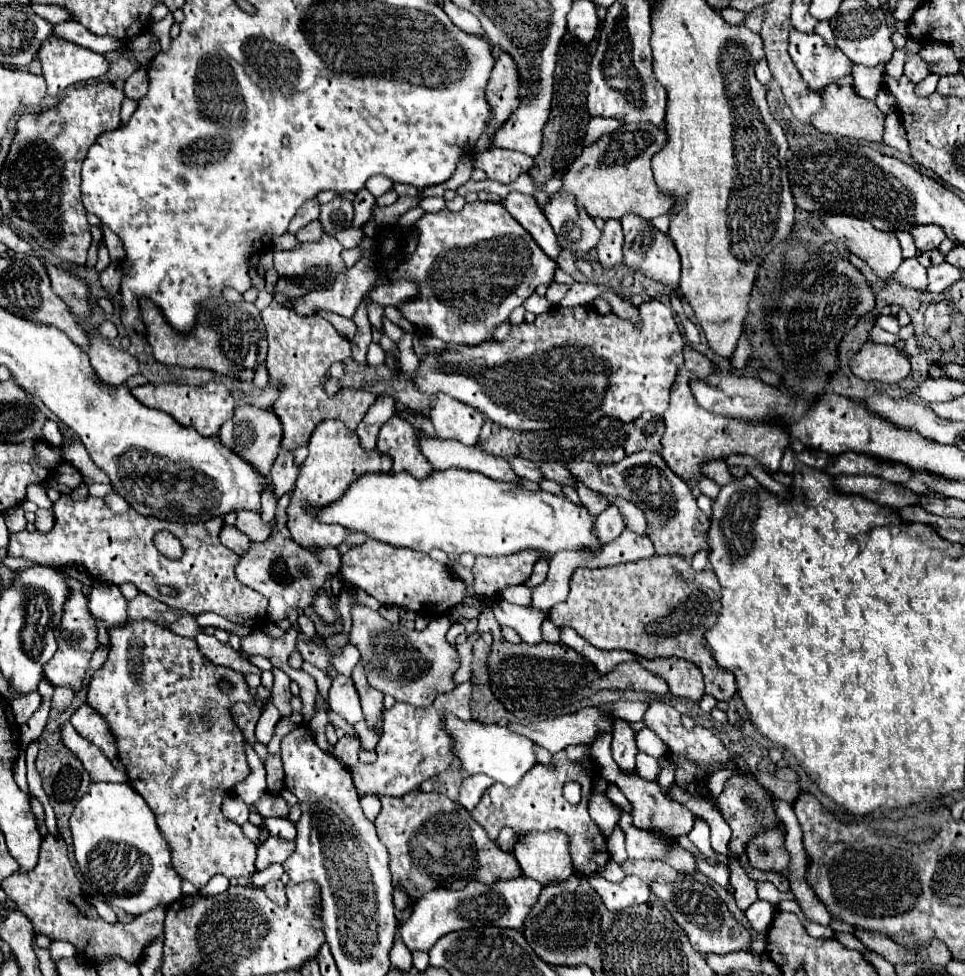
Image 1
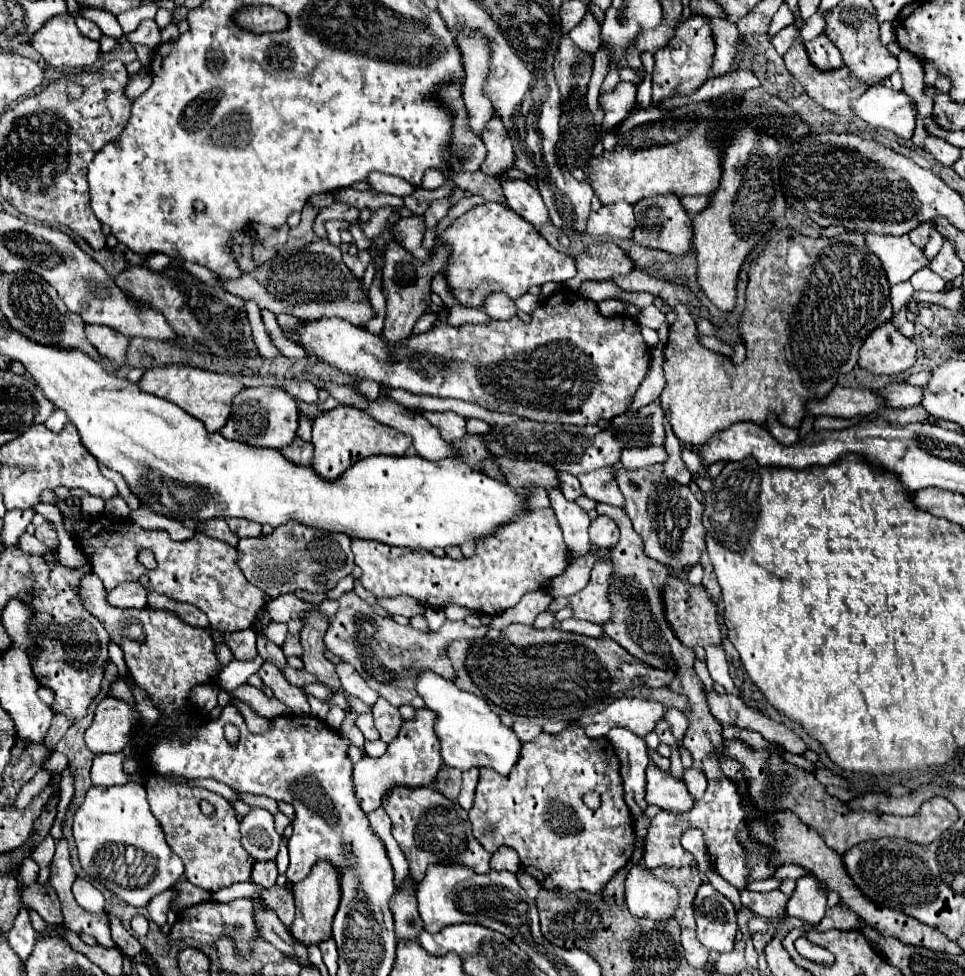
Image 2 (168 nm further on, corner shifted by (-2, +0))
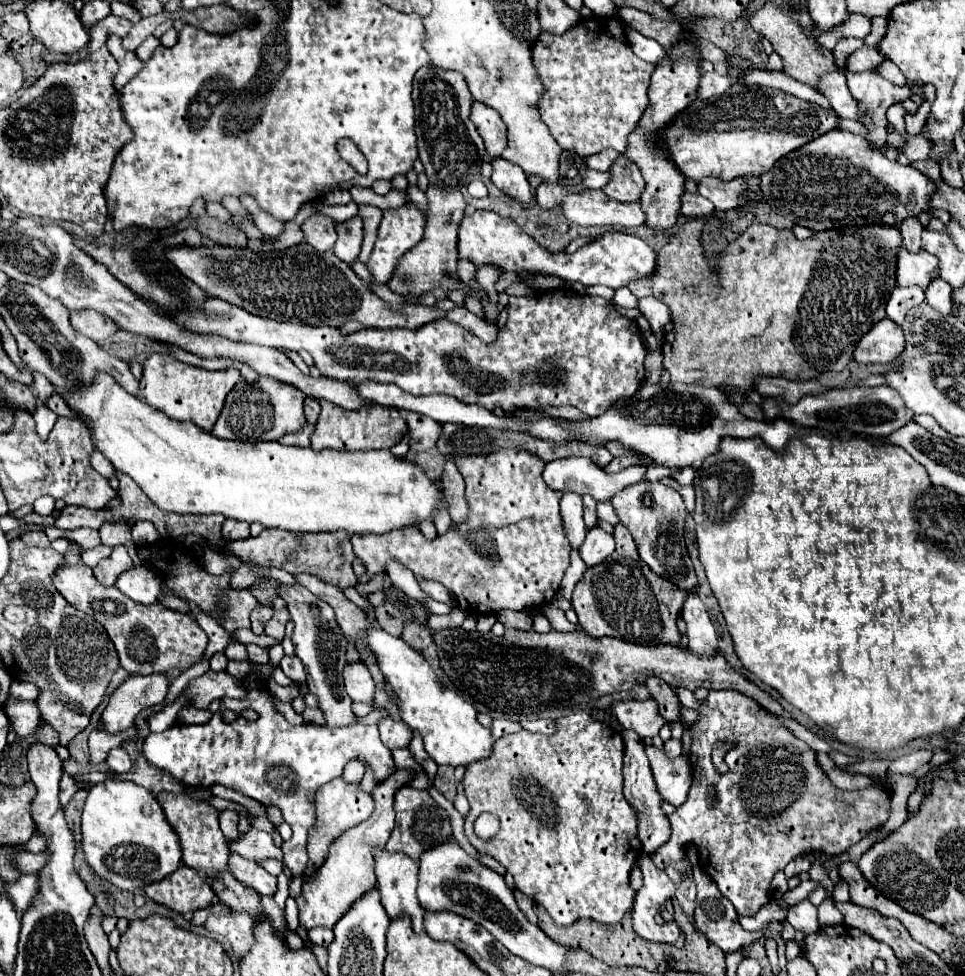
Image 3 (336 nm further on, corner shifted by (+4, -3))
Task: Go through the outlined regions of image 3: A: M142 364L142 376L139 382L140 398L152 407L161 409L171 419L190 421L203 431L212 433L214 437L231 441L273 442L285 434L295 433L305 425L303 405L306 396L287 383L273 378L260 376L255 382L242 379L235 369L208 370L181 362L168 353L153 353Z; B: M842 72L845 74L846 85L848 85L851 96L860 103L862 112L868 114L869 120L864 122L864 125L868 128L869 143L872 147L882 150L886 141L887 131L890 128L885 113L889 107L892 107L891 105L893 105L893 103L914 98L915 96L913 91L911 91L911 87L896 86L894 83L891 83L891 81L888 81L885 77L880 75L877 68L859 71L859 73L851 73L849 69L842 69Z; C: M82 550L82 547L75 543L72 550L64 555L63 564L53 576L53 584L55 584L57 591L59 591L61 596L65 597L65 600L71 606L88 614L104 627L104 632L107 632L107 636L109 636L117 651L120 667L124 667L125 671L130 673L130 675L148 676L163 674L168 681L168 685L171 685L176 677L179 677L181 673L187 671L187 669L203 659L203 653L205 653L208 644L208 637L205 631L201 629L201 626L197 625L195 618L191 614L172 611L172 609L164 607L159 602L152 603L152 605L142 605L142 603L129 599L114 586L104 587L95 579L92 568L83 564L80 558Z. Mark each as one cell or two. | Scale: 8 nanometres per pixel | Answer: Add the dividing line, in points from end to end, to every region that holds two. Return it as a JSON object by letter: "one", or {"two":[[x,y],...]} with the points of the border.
{"A":{"two":[[241,377],[224,398],[222,409],[212,427],[212,432]]},"B":"one","C":"one"}

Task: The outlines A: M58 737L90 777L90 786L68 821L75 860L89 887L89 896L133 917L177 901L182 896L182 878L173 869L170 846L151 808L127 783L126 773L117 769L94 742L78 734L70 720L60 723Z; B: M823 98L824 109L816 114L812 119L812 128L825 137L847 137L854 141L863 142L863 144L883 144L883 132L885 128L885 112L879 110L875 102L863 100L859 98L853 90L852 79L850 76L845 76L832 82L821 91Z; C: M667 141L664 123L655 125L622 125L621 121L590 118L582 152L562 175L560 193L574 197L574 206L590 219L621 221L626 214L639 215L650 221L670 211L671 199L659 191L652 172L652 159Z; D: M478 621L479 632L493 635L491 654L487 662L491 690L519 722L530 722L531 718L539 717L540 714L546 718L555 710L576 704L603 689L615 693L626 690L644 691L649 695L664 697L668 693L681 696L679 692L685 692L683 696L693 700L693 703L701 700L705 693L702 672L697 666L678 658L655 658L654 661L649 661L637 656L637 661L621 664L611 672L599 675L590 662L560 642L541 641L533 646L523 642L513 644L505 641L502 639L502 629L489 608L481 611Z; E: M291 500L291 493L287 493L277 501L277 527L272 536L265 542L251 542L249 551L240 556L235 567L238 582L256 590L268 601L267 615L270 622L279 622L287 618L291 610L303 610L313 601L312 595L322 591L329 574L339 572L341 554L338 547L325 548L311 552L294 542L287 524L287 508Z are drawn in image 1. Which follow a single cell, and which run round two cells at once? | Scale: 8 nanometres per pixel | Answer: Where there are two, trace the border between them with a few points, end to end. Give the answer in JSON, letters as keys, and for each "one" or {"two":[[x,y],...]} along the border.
{"A":{"two":[[126,782],[98,781],[90,783]]},"B":"one","C":{"two":[[622,125],[604,134],[587,148],[582,149]]},"D":{"two":[[637,661],[661,677],[669,692]]},"E":"one"}

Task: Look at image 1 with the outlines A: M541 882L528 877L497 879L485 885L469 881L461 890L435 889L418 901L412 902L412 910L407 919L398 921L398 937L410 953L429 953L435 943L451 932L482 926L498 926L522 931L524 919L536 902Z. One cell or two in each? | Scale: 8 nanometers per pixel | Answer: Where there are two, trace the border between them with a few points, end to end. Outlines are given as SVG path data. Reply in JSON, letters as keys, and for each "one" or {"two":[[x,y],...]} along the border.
{"A":"one"}

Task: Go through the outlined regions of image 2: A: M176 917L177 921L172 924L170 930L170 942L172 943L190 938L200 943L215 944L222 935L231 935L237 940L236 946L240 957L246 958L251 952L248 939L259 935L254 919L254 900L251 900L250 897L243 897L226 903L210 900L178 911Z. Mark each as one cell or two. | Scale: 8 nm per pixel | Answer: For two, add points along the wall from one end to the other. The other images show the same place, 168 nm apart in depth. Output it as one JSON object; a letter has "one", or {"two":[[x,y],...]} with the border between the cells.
{"A":"one"}

